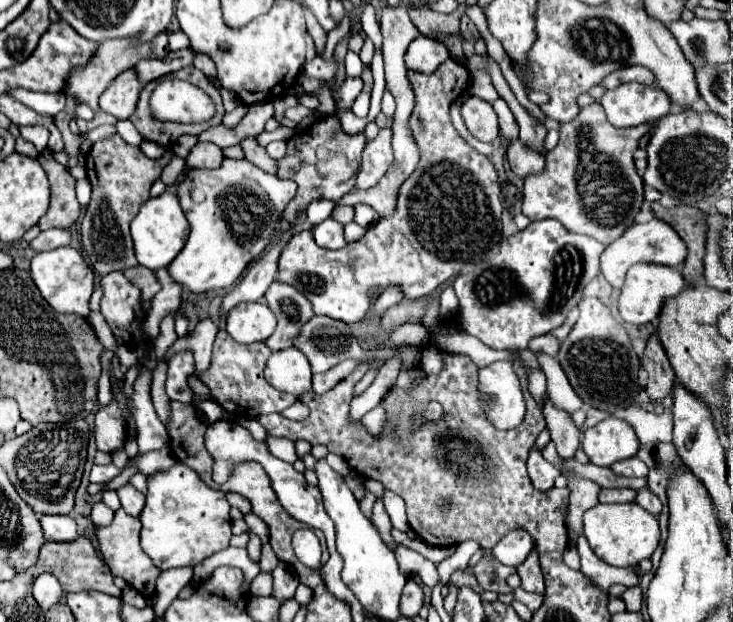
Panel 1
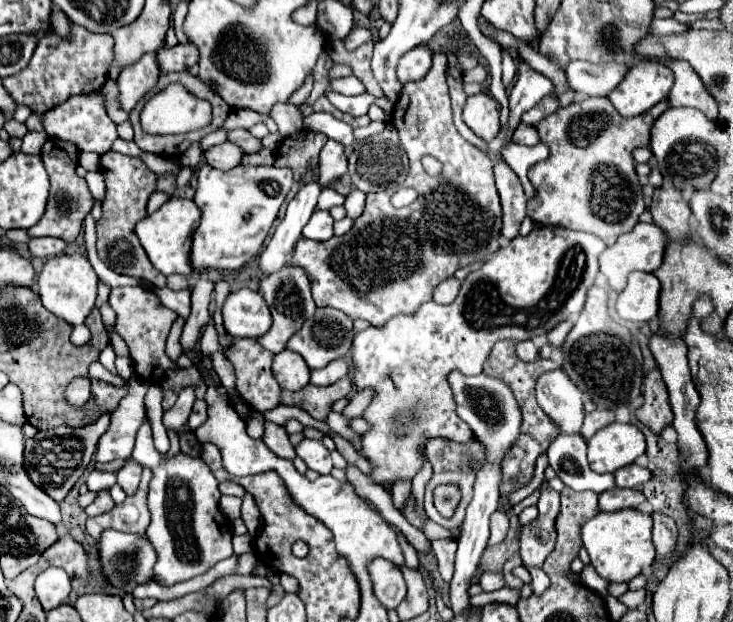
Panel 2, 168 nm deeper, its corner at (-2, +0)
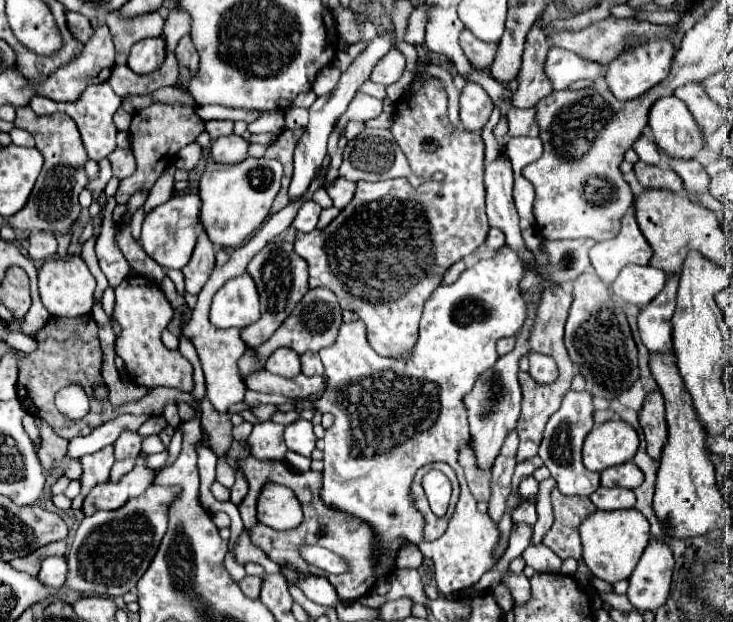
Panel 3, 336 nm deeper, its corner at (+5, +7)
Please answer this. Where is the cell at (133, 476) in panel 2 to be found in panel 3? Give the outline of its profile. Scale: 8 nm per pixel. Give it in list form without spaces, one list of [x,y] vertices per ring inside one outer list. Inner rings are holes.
[[[122,431],[120,437],[114,443],[114,455],[116,459],[124,459],[124,457],[136,457],[142,449],[142,435],[138,431]]]

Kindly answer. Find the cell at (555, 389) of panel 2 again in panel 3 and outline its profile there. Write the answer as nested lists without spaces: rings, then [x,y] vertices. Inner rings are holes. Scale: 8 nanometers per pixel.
[[[530,351],[528,353],[528,361],[530,361],[530,375],[536,381],[542,381],[544,385],[556,381],[556,363],[554,363],[552,357]]]

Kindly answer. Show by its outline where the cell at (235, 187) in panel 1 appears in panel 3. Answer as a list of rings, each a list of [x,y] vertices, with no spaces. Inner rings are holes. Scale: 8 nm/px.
[[[248,157],[246,161],[226,165],[226,163],[210,163],[200,177],[200,199],[202,199],[202,213],[200,221],[214,245],[220,247],[238,247],[246,241],[252,231],[256,231],[268,211],[272,207],[274,197],[278,195],[282,179],[282,165],[274,159],[254,159]]]

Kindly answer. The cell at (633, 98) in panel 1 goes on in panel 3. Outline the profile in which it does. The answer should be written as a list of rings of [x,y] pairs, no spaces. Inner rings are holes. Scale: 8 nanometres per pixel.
[[[654,39],[648,43],[640,43],[634,49],[630,49],[628,53],[620,53],[606,71],[606,83],[610,87],[610,91],[620,99],[636,99],[642,93],[646,93],[650,87],[654,87],[656,83],[660,83],[672,67],[672,59],[674,59],[674,43],[668,39]]]

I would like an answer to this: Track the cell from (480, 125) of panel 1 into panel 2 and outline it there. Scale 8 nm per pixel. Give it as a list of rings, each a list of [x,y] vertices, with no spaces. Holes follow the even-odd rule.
[[[479,92],[475,96],[469,96],[463,108],[463,120],[465,124],[485,142],[495,140],[499,134],[499,110],[493,96]]]

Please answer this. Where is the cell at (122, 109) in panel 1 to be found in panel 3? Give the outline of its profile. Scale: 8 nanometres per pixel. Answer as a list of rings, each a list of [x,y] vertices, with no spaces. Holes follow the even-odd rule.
[[[164,35],[142,39],[132,47],[130,57],[128,57],[128,67],[134,73],[148,75],[162,65],[164,57],[166,57],[166,37]]]

